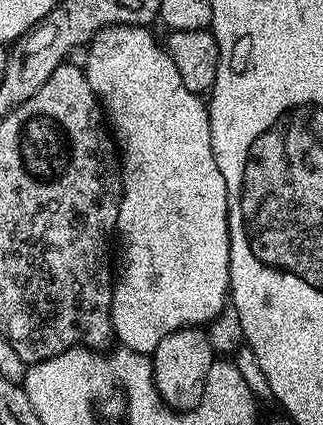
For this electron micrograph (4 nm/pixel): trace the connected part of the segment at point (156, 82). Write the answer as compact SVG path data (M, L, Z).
M118 24L115 28L105 28L94 35L86 48L88 62L84 69L88 78L88 86L92 86L94 95L108 121L109 127L116 133L116 148L120 153L122 170L122 201L118 207L118 226L116 240L122 243L122 256L126 261L122 269L117 269L113 281L114 293L110 307L110 321L114 327L114 336L121 347L133 352L152 354L156 346L168 334L187 326L206 326L221 314L228 304L230 291L230 227L228 226L228 198L224 186L224 174L220 174L220 166L216 166L216 158L212 154L210 141L210 113L203 97L190 92L188 86L180 78L180 70L176 70L176 62L172 62L169 52L150 33L149 27L129 28L127 24Z

